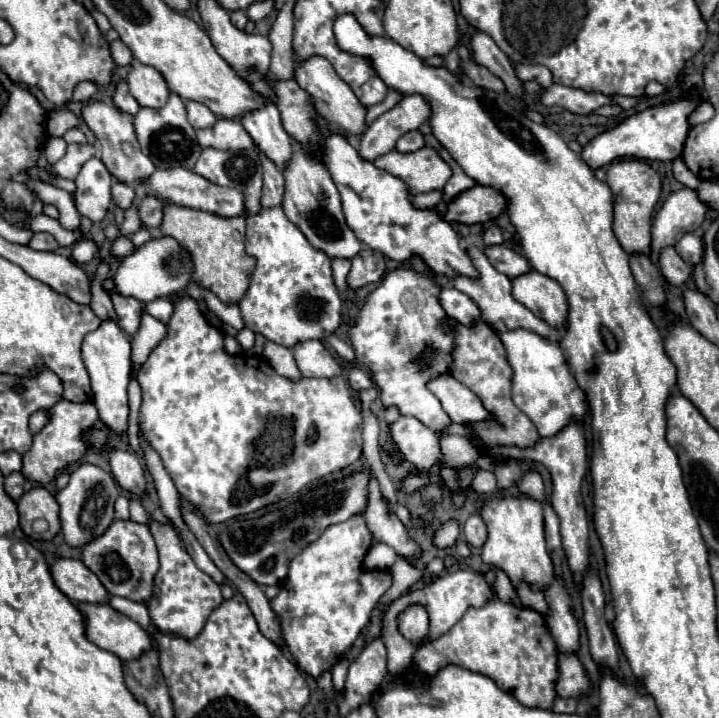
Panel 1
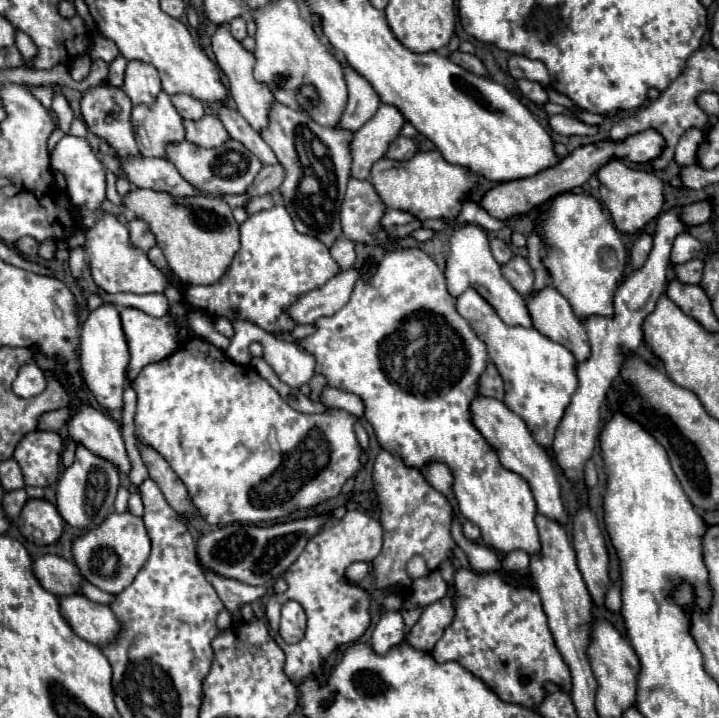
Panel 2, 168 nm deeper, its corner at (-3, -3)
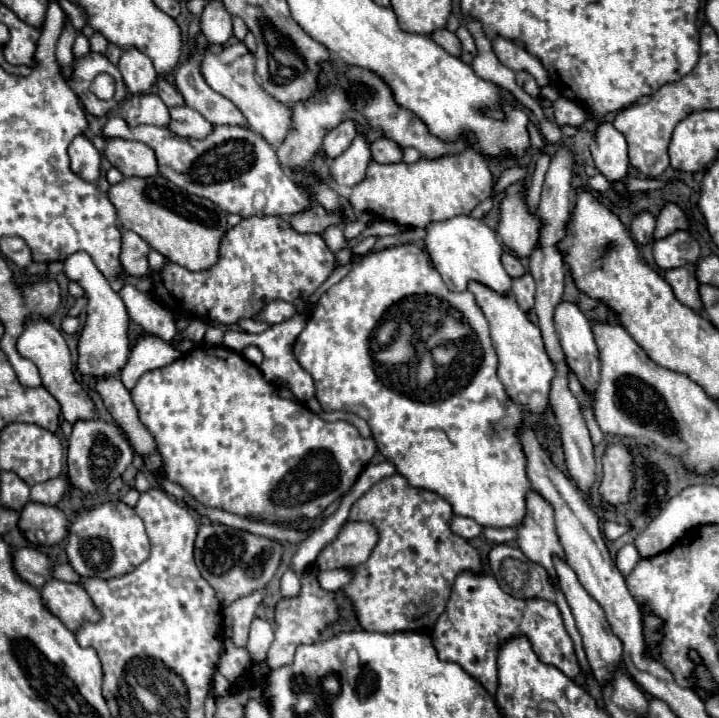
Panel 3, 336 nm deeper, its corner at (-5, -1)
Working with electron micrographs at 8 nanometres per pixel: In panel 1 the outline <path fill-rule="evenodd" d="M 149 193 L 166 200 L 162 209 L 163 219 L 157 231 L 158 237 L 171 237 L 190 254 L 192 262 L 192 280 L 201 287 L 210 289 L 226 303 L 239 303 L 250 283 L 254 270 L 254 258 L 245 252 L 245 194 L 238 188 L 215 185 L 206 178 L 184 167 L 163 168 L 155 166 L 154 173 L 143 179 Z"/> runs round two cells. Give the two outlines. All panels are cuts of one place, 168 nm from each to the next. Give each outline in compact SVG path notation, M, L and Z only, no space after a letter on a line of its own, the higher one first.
M155 166L154 173L143 179L149 193L160 196L169 203L180 207L190 207L199 211L208 211L222 217L237 217L245 214L245 194L238 188L215 185L206 178L184 167L163 168Z
M169 202L164 205L162 214L157 236L173 238L190 254L193 282L210 289L226 303L239 303L247 291L255 264L254 258L245 252L245 217L222 217Z

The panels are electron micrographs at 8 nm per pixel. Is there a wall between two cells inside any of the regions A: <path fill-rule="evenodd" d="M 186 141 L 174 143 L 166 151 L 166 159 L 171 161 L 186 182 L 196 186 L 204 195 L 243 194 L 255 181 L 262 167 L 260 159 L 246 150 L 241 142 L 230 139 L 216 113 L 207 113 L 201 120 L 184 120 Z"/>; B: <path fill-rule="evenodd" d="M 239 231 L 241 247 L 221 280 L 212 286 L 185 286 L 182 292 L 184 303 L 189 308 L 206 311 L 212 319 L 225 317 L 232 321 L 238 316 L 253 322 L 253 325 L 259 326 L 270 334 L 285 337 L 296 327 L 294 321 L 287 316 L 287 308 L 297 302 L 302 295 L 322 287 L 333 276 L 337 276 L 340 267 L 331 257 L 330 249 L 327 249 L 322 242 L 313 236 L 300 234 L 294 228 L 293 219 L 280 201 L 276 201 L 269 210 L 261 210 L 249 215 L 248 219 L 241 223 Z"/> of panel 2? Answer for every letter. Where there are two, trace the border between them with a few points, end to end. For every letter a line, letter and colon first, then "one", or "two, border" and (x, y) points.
A: two, border (229, 139), (218, 146), (212, 147), (202, 147), (196, 143), (186, 141)
B: one

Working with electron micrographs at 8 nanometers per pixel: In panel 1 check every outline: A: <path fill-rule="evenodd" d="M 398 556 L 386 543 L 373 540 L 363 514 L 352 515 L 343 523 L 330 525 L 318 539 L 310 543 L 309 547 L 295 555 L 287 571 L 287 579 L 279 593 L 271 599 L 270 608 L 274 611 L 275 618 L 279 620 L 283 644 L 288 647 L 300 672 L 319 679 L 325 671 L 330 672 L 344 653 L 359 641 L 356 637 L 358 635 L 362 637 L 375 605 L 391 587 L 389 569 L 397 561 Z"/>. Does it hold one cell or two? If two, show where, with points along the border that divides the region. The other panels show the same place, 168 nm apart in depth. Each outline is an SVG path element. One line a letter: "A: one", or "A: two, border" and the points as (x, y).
A: two, border (374, 541), (364, 555), (361, 564), (367, 569), (388, 570)

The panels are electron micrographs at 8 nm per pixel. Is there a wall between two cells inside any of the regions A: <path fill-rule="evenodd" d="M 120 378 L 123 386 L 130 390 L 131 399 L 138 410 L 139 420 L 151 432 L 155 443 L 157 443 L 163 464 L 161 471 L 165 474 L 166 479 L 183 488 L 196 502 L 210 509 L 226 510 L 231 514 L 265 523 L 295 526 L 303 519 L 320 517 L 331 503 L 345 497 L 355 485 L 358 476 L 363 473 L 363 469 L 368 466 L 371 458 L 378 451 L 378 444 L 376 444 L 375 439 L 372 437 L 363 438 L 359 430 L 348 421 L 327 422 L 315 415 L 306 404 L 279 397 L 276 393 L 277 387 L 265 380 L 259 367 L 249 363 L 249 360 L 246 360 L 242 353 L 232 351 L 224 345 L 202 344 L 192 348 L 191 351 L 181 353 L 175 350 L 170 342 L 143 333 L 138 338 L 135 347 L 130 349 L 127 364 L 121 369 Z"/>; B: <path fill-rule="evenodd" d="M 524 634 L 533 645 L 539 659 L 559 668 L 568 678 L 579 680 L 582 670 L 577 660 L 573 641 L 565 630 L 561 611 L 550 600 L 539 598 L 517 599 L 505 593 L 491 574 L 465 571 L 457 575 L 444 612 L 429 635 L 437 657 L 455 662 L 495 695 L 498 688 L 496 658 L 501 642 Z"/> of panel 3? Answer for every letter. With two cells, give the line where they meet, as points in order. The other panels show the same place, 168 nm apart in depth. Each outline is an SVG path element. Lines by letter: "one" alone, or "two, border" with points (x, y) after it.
A: two, border (182, 355), (179, 355), (162, 367), (147, 371), (136, 382), (132, 390)
B: one

